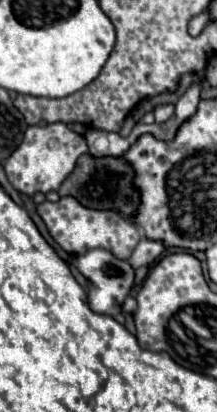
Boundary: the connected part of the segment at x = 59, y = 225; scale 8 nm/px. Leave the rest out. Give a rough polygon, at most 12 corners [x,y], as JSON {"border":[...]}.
{"border":[[75,198],[37,206],[69,254],[103,246],[129,258],[141,230]]}

